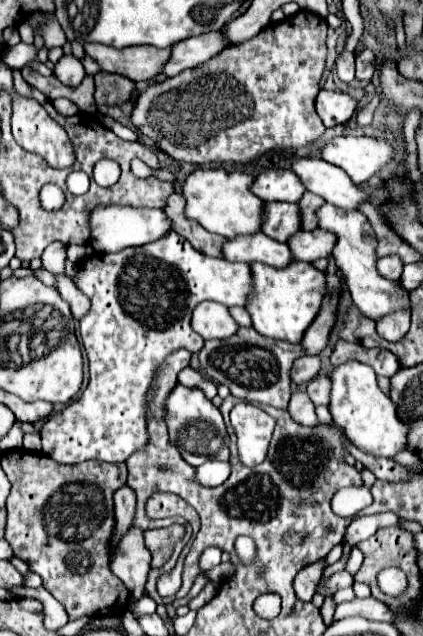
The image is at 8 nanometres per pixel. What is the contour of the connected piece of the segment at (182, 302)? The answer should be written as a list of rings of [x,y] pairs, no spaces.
[[[170,232],[146,246],[124,248],[118,254],[94,254],[92,258],[78,264],[78,278],[74,282],[92,302],[88,314],[80,320],[80,336],[90,364],[90,382],[76,402],[44,422],[42,450],[60,464],[78,464],[92,458],[114,464],[126,462],[148,442],[146,392],[154,380],[156,368],[170,352],[178,348],[200,352],[200,346],[204,346],[202,336],[196,334],[190,326],[192,310],[204,300],[244,308],[252,292],[250,266],[242,262],[208,258],[196,252],[188,240],[176,232]]]

